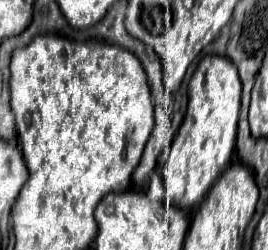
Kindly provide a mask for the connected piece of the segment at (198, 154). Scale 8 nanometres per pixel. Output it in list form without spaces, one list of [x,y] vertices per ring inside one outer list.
[[[206,56],[192,80],[190,80],[190,102],[184,116],[184,122],[174,136],[166,164],[160,170],[164,186],[168,190],[168,202],[176,208],[198,208],[220,174],[228,168],[234,146],[236,146],[236,130],[238,130],[238,114],[240,114],[240,96],[242,82],[238,76],[238,68],[222,56]]]

